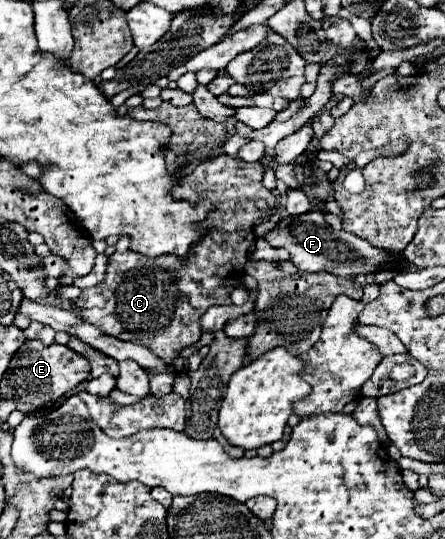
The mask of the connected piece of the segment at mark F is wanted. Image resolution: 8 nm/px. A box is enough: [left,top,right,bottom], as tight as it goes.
[266,210,408,278]

